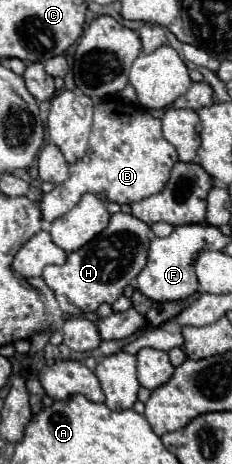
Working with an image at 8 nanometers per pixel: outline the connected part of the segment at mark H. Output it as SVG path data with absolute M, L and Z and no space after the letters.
M116 213L110 217L108 227L84 247L70 253L64 265L46 267L42 279L54 291L60 309L72 317L80 317L84 313L96 311L102 303L112 305L122 295L124 287L130 285L130 281L136 279L136 275L146 265L148 245L150 227L132 215Z

